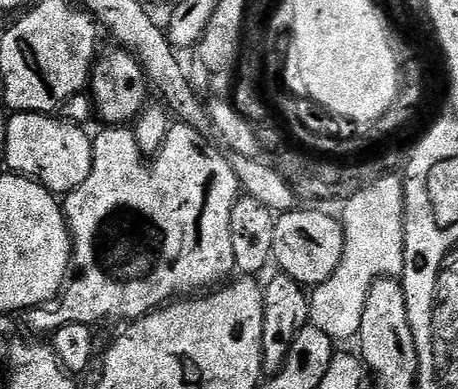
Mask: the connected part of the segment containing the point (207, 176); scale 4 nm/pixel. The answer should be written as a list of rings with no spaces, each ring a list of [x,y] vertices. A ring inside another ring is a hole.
[[[181,123],[171,124],[160,151],[151,160],[154,161],[151,165],[146,165],[147,158],[140,151],[133,128],[126,125],[106,125],[102,127],[98,134],[96,132],[93,134],[92,140],[94,142],[92,171],[88,175],[88,179],[84,179],[84,183],[80,183],[80,187],[76,187],[71,193],[65,194],[64,197],[66,224],[70,226],[70,232],[74,239],[74,260],[72,262],[74,274],[69,278],[68,284],[60,294],[60,300],[57,302],[57,305],[59,304],[58,310],[55,313],[34,311],[29,314],[31,329],[29,332],[34,335],[46,335],[42,333],[53,335],[57,333],[60,327],[68,327],[68,323],[84,323],[91,327],[97,326],[97,321],[133,323],[138,318],[148,316],[155,309],[161,309],[163,305],[173,302],[175,299],[182,299],[187,295],[194,295],[199,291],[221,286],[231,276],[229,273],[233,274],[236,269],[234,247],[232,245],[232,211],[236,207],[240,196],[240,186],[236,171],[230,165],[229,156],[221,148],[218,150],[211,138],[200,135],[200,131],[196,131],[187,125]]]

